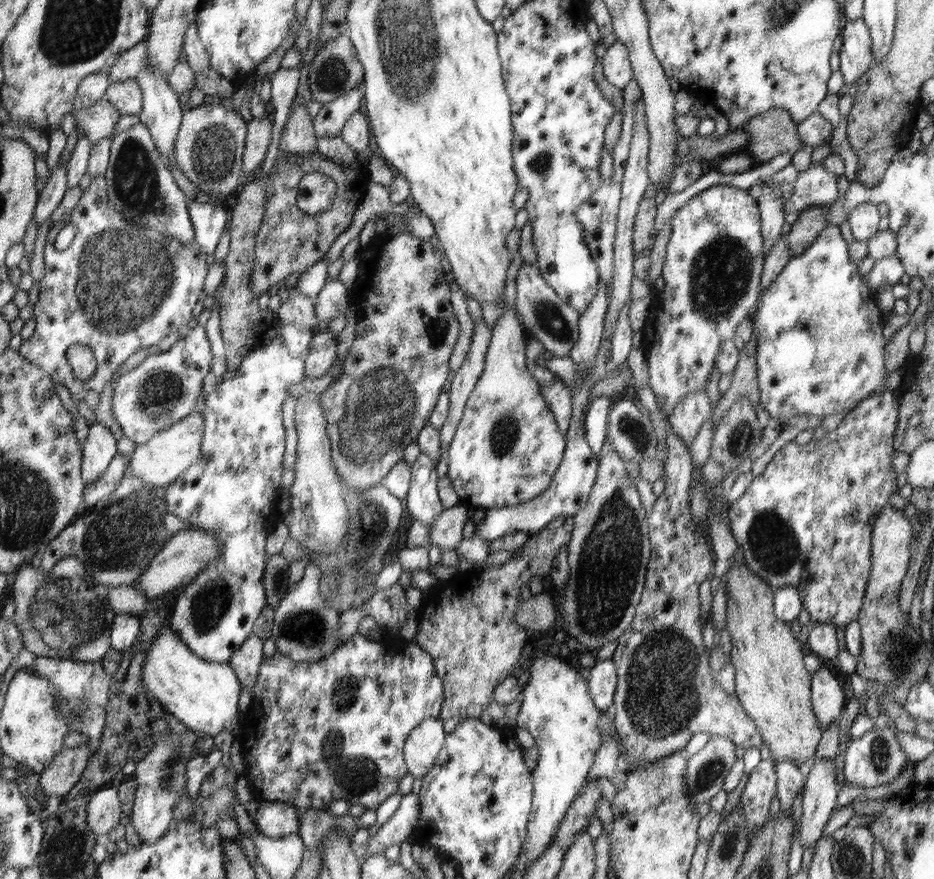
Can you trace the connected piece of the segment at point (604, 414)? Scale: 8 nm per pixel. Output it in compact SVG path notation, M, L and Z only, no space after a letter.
M598 396L589 402L585 415L585 438L596 457L601 458L608 452L607 419L611 410L612 400L606 396Z

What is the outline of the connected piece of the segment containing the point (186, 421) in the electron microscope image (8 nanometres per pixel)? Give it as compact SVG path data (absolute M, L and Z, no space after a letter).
M202 414L186 416L182 421L176 422L167 430L162 430L142 446L136 446L134 452L127 458L126 476L134 476L142 483L153 488L170 486L174 484L191 466L194 466L203 455L202 441L205 429L205 419Z

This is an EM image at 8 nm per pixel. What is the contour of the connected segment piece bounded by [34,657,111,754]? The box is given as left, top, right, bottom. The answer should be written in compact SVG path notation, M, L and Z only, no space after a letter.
M37 657L34 672L41 678L50 680L59 692L59 710L68 716L72 710L80 710L84 706L83 716L72 717L72 731L78 731L88 736L92 754L98 751L101 734L106 722L106 705L110 694L111 675L104 671L102 662L82 662L72 659L53 659L48 657Z

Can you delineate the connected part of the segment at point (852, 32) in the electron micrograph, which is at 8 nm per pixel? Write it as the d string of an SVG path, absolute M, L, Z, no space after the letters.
M863 17L852 19L844 25L842 49L839 52L840 72L844 84L852 86L862 77L873 62L871 52L872 39L870 29L864 23Z

